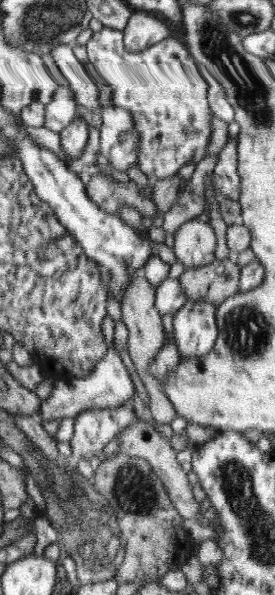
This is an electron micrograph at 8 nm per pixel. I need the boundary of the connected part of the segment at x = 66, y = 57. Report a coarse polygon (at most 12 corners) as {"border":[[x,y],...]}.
{"border":[[72,46],[51,49],[75,101],[100,112],[98,87]]}

